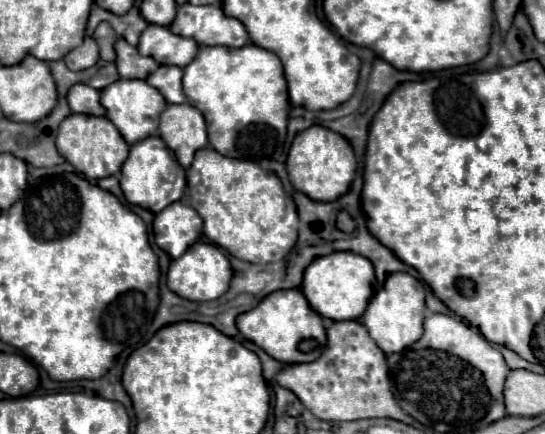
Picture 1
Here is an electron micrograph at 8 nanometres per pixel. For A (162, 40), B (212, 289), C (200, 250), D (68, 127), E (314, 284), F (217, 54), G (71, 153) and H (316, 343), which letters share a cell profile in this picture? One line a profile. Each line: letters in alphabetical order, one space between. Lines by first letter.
A
B C
D G
E
F
H

